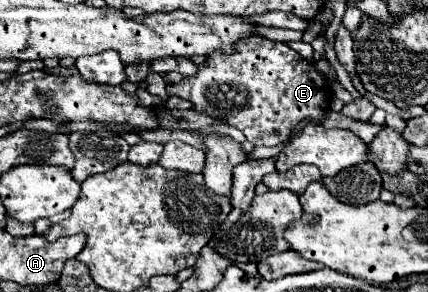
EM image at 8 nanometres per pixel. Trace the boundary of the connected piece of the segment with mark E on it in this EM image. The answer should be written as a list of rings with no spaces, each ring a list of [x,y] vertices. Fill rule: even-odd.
[[[251,37],[247,43],[239,43],[239,51],[235,55],[209,55],[207,65],[199,67],[197,75],[185,77],[181,83],[167,83],[167,95],[177,95],[195,105],[195,111],[203,111],[211,117],[223,119],[229,125],[243,131],[247,141],[255,147],[259,145],[279,145],[289,139],[291,129],[301,119],[323,119],[323,107],[331,101],[331,89],[327,81],[315,71],[311,61],[305,61],[299,53],[295,53],[287,43],[271,41],[265,37]]]

